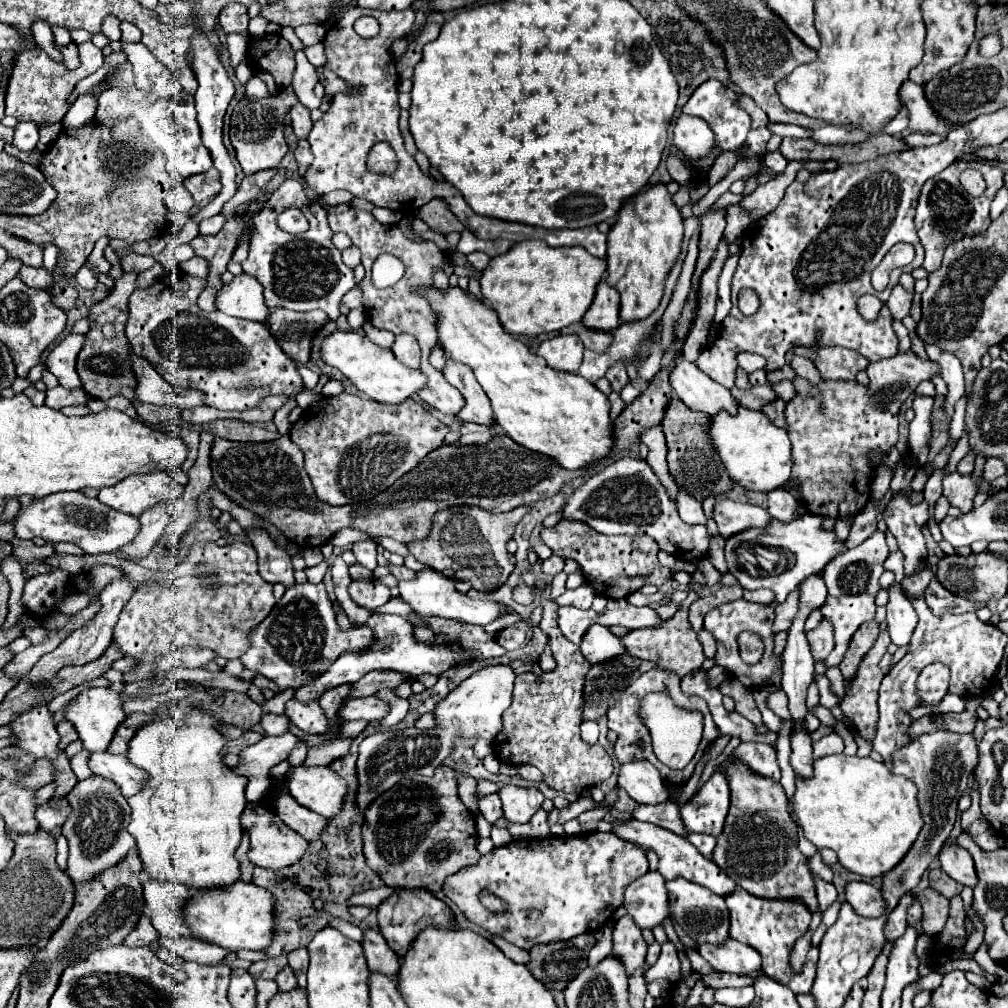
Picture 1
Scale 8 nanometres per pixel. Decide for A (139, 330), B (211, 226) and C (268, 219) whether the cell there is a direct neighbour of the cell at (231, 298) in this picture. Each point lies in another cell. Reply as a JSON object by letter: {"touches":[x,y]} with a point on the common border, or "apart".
{"A":{"touches":[237,318]},"B":"apart","C":{"touches":[261,286]}}

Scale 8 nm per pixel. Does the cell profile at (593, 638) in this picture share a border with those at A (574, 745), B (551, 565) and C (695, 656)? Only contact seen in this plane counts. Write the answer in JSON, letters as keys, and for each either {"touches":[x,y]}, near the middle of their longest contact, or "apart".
{"A":{"touches":[583,655]},"B":"apart","C":{"touches":[622,645]}}

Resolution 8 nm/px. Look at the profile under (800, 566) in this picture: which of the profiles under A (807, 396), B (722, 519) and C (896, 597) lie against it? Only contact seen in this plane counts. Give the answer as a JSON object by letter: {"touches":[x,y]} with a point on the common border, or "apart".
{"A":{"touches":[814,514]},"B":{"touches":[748,528]},"C":"apart"}

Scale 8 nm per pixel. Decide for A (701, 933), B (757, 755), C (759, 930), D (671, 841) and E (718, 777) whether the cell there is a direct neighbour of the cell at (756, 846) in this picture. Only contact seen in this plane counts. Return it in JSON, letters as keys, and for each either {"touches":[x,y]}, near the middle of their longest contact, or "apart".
{"A":"apart","B":{"touches":[753,769]},"C":{"touches":[775,897]},"D":{"touches":[724,872]},"E":{"touches":[729,800]}}

